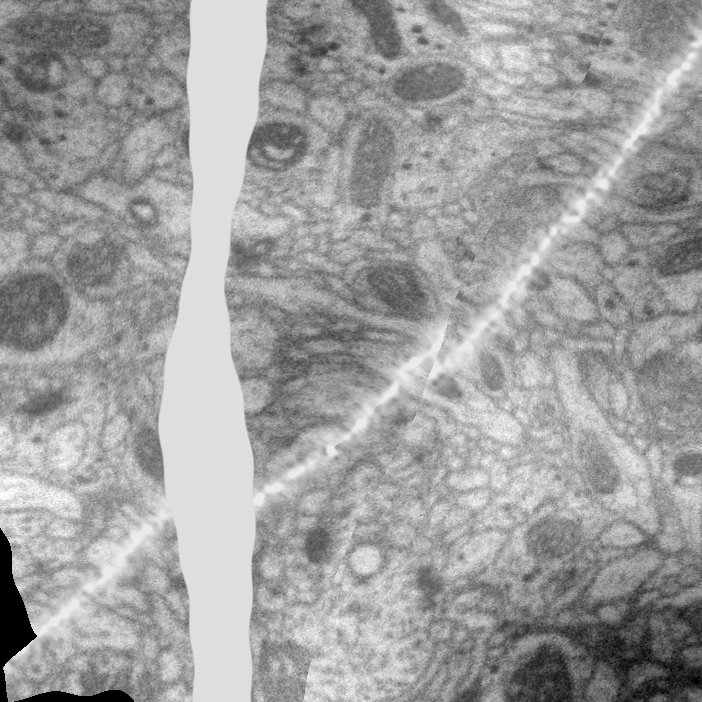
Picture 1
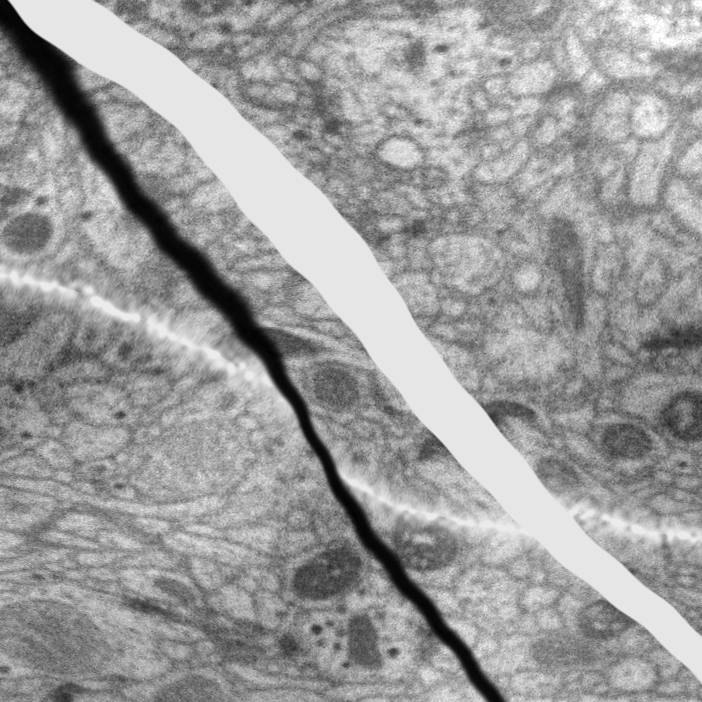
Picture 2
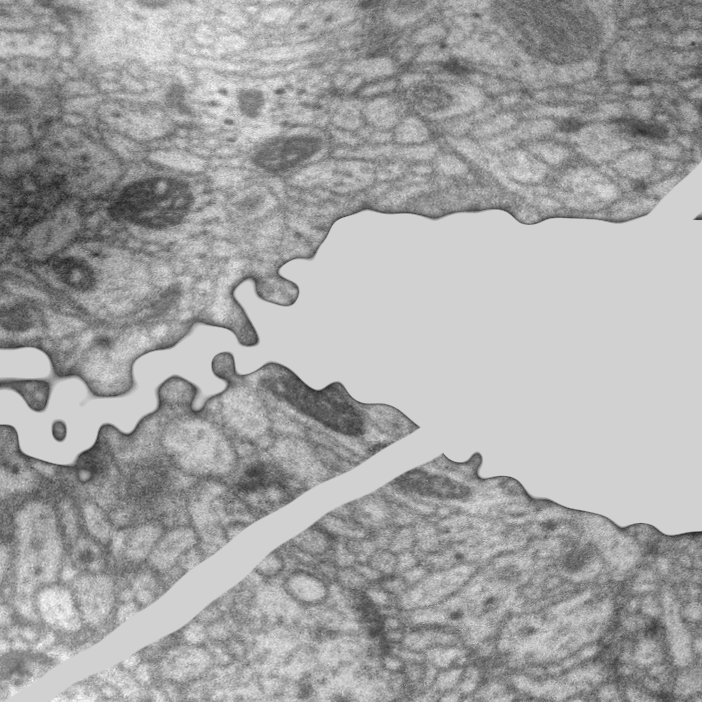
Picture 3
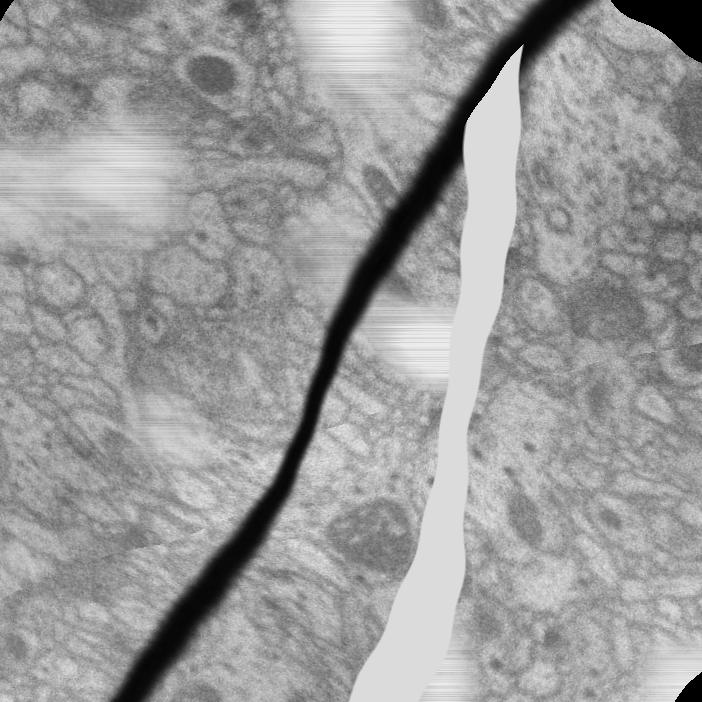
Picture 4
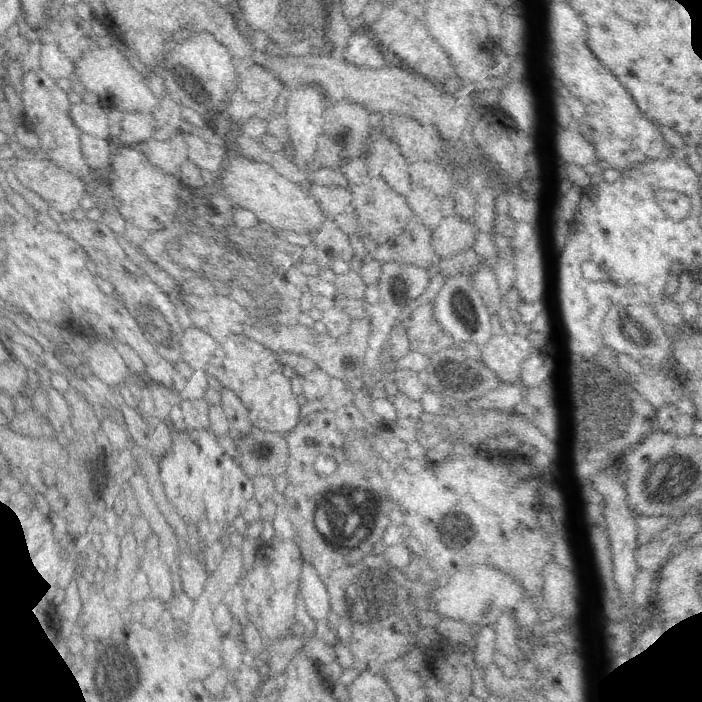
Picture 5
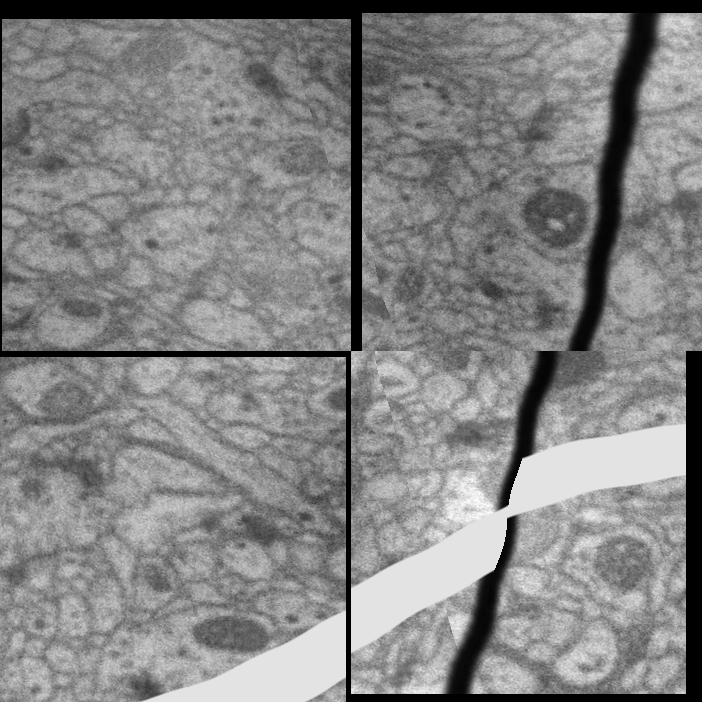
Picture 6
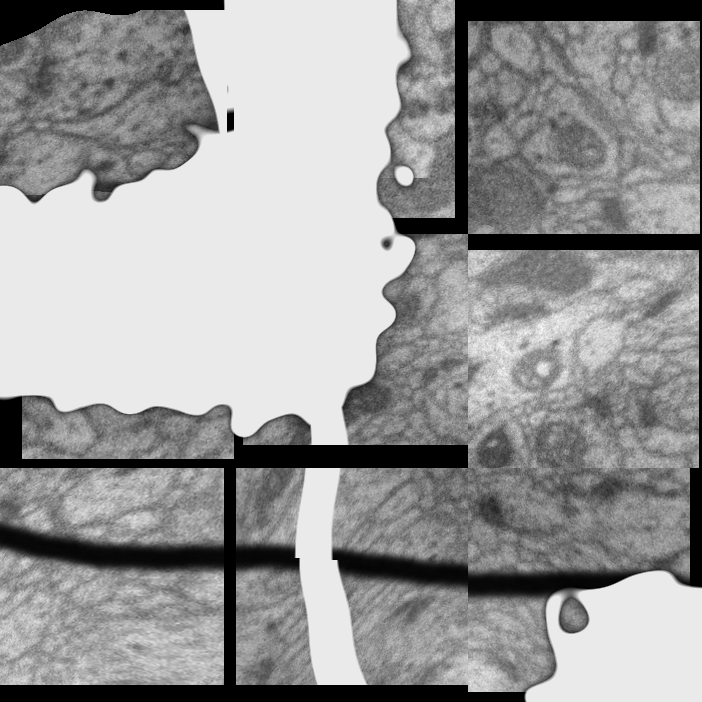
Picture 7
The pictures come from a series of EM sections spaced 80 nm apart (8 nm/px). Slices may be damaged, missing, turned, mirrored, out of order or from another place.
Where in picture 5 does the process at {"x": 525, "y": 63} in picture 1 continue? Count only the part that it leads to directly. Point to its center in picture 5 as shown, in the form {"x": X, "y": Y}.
{"x": 198, "y": 344}

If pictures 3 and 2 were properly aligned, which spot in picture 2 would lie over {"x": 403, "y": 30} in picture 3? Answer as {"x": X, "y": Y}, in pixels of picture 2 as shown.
{"x": 211, "y": 671}

